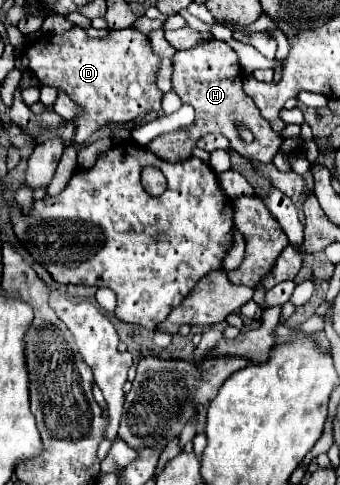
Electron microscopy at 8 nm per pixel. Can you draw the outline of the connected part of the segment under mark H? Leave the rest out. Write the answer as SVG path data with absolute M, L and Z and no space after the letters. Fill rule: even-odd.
M217 39L205 42L205 44L197 44L185 52L175 52L171 62L173 62L173 78L171 78L173 92L185 104L191 104L195 108L195 120L189 126L161 134L149 142L149 148L161 160L165 162L187 160L191 156L191 150L197 138L209 132L221 132L231 142L231 148L239 152L241 156L245 156L247 160L261 162L261 164L273 162L275 154L279 152L283 144L283 138L271 130L271 124L263 120L255 102L243 92L243 76L241 76L239 60L228 44ZM237 122L243 122L255 134L255 140L251 144L245 144L243 140L239 140L237 130L235 130Z

